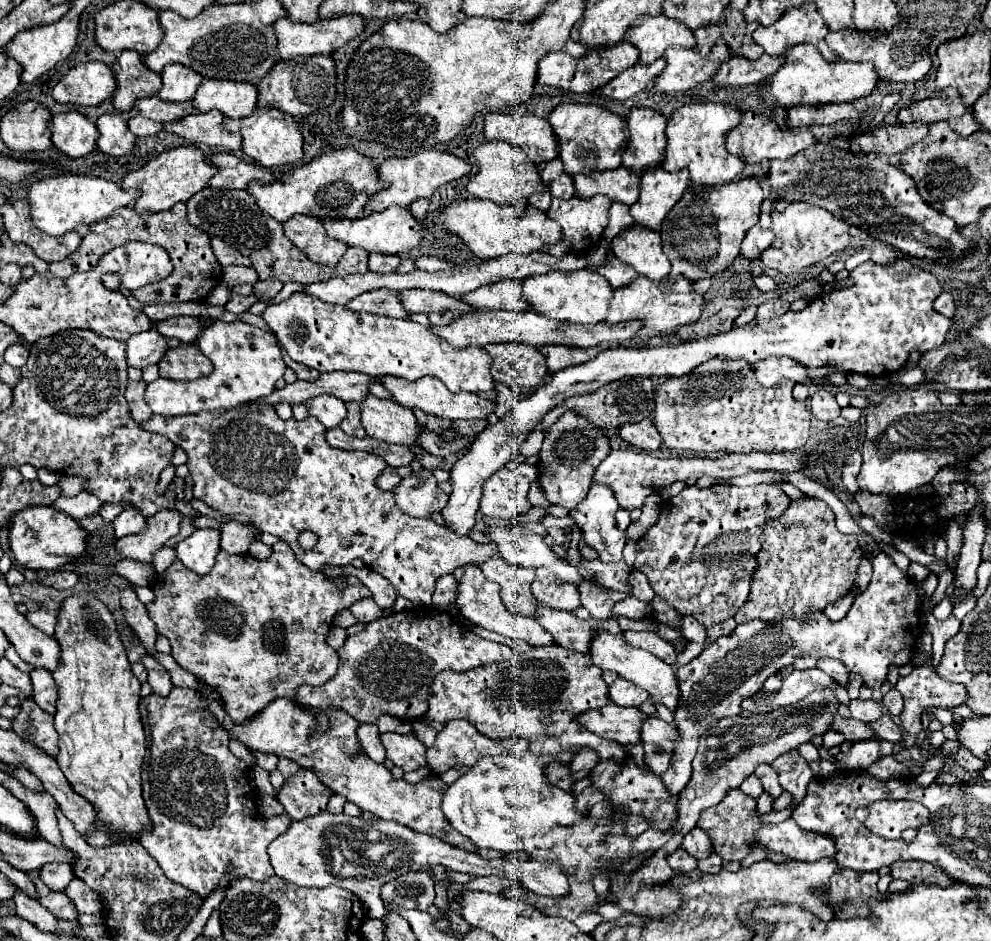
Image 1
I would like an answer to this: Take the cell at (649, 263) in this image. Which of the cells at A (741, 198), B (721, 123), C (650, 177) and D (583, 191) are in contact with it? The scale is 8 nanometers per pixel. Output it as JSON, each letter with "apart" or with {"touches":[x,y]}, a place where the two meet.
{"A":{"touches":[665,254]},"B":"apart","C":{"touches":[645,228]},"D":"apart"}

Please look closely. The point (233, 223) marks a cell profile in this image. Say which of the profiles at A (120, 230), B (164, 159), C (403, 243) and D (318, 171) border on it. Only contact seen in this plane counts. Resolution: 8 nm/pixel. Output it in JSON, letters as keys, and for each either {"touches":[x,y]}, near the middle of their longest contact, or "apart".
{"A":{"touches":[193,224]},"B":{"touches":[197,192]},"C":{"touches":[360,248]},"D":{"touches":[260,209]}}

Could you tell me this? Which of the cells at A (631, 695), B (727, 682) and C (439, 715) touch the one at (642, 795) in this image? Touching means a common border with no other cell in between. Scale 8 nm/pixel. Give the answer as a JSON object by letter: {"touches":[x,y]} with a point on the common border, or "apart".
{"A":"apart","B":{"touches":[666,787]},"C":{"touches":[614,761]}}

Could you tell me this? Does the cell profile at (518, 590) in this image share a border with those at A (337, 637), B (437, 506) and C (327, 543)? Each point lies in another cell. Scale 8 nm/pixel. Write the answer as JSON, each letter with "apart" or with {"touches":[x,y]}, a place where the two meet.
{"A":"apart","B":"apart","C":{"touches":[490,559]}}

